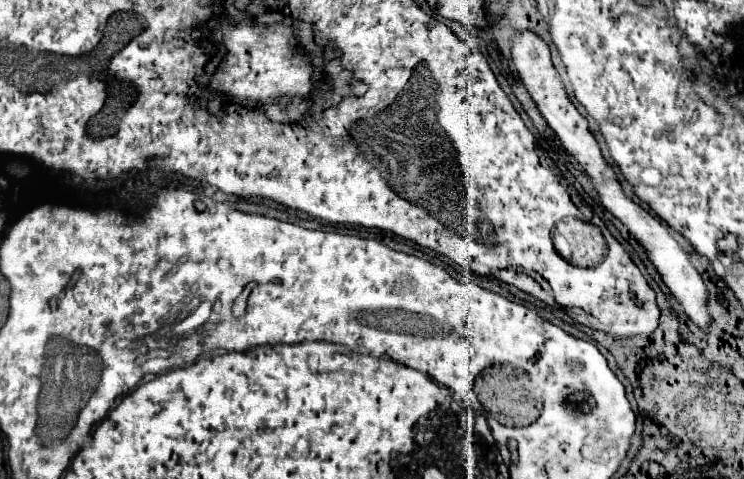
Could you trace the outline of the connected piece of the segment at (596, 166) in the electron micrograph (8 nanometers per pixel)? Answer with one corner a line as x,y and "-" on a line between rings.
522,31
514,43
512,43
512,55
514,55
514,63
516,69
520,73
522,83
526,85
528,93
532,95
534,103
538,105
540,113
544,115
544,119
548,121
548,125
552,127
552,131
562,139
562,143
566,145
568,153
580,163
582,171
590,177
590,181
596,185
596,191
604,203
604,207
618,217
628,229
630,233
636,237
636,241
640,245
644,245
644,249
650,255
650,261
656,265
658,273
662,275
664,283
668,285
668,289
672,291
672,295
682,303
686,315
690,317
690,321
694,321
698,327
708,329
710,327
710,315
708,315
708,307
706,307
706,287
702,277
698,275
698,271
692,267
688,255
682,251
682,247
674,241
674,237
670,235
668,227
664,227
654,215
650,215
646,209
642,209
638,203
634,203
620,187
614,169
606,163
598,141
594,139
594,135
588,129
588,121
578,113
578,109
572,105
572,101
568,99
562,79
558,75
558,71
554,69
552,61
550,61
550,49
548,45
532,31

